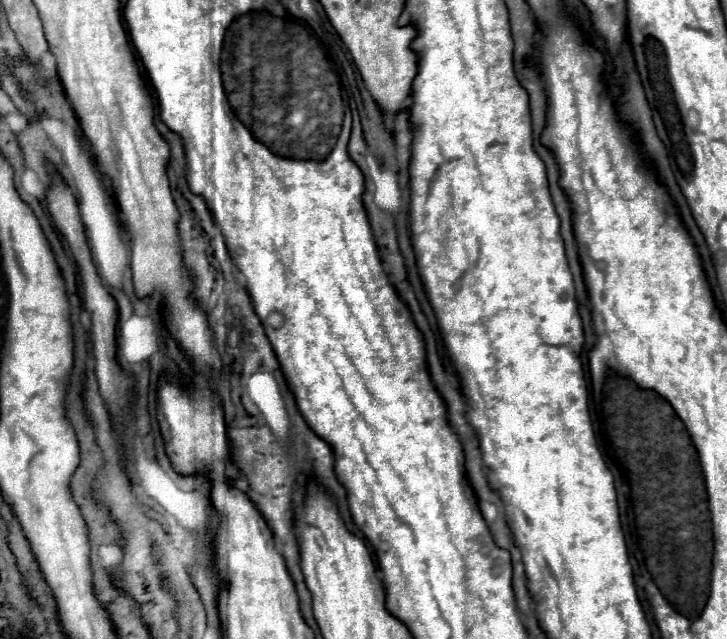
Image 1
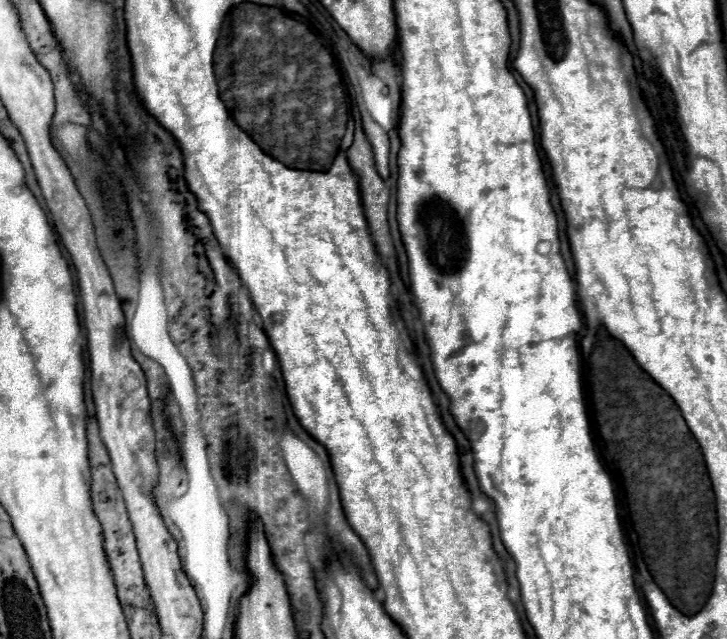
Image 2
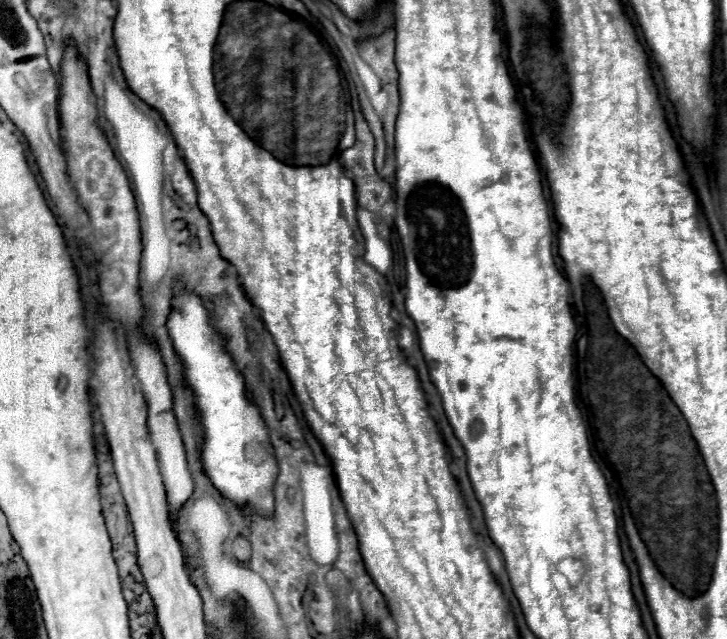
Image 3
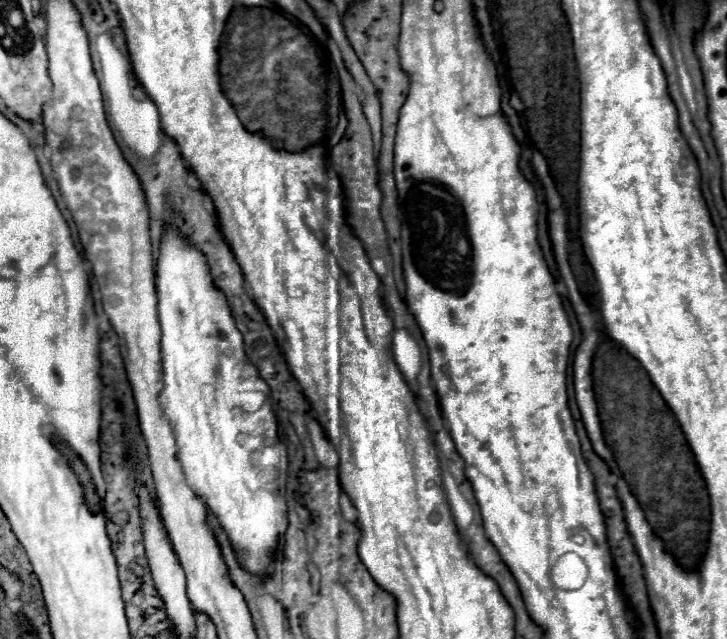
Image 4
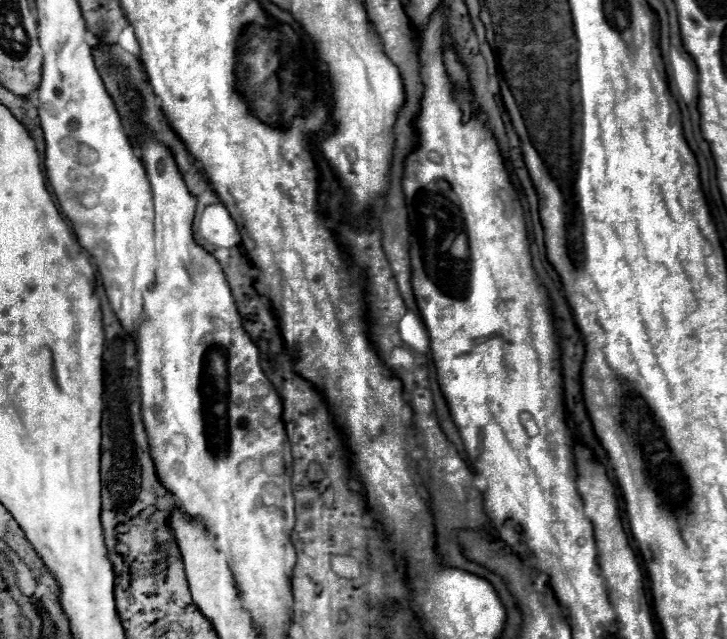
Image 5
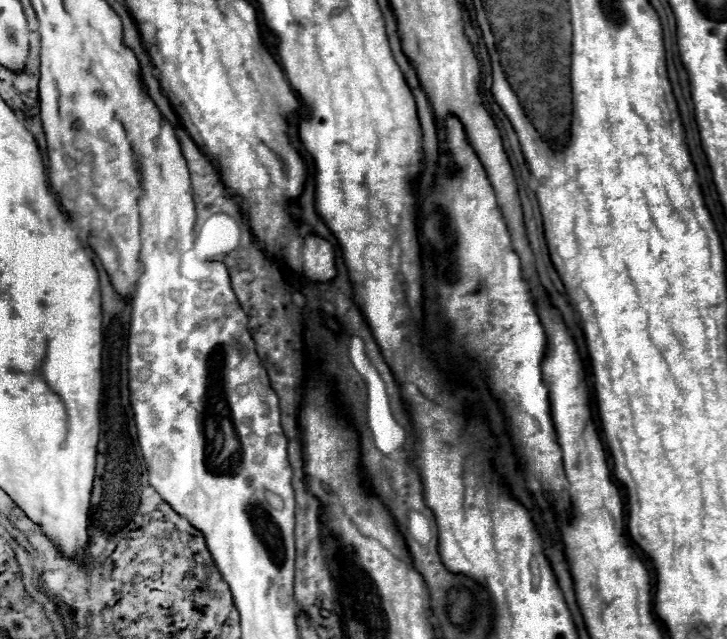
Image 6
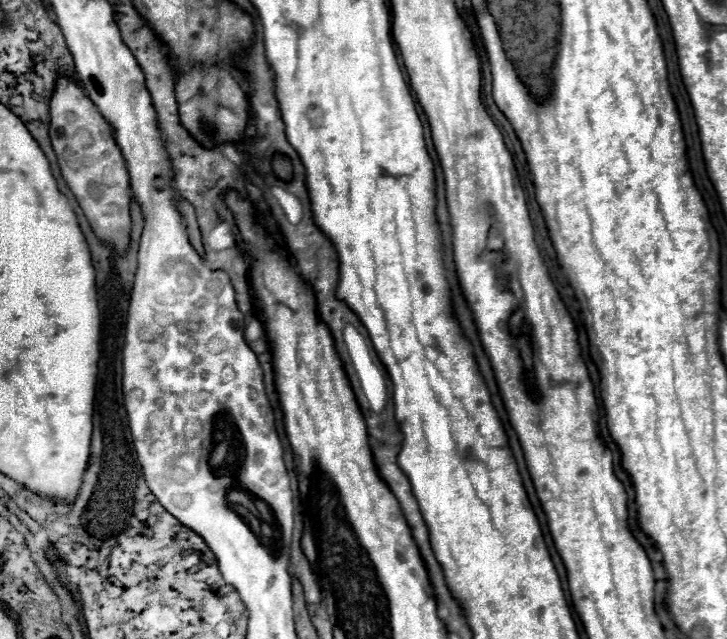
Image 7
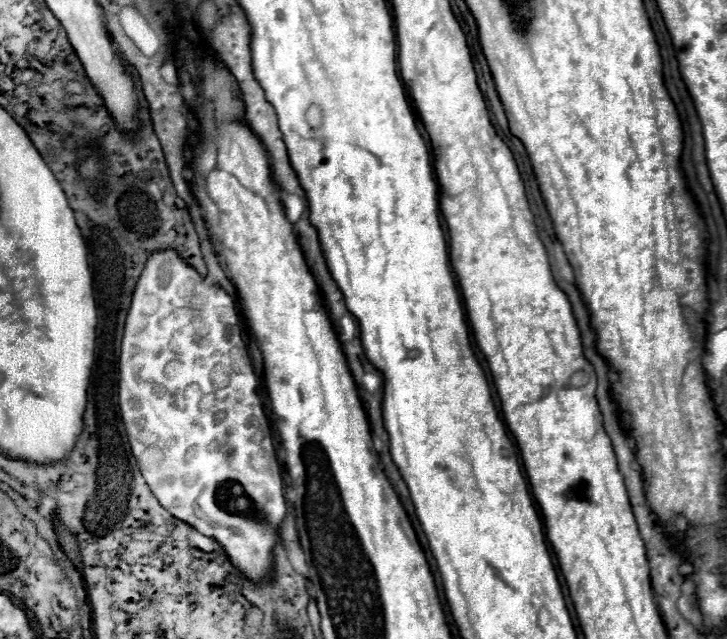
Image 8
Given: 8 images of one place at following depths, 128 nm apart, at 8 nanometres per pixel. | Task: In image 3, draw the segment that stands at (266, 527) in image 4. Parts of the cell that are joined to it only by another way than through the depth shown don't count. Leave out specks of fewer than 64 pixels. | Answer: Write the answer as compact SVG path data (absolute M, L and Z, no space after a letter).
M176 290L168 332L176 352L186 364L184 380L194 392L194 406L204 430L200 460L214 488L236 506L254 504L266 514L274 510L274 480L278 474L268 428L260 418L260 410L244 396L244 378L234 368L232 358L224 352L220 336L212 330L208 314L198 296Z

